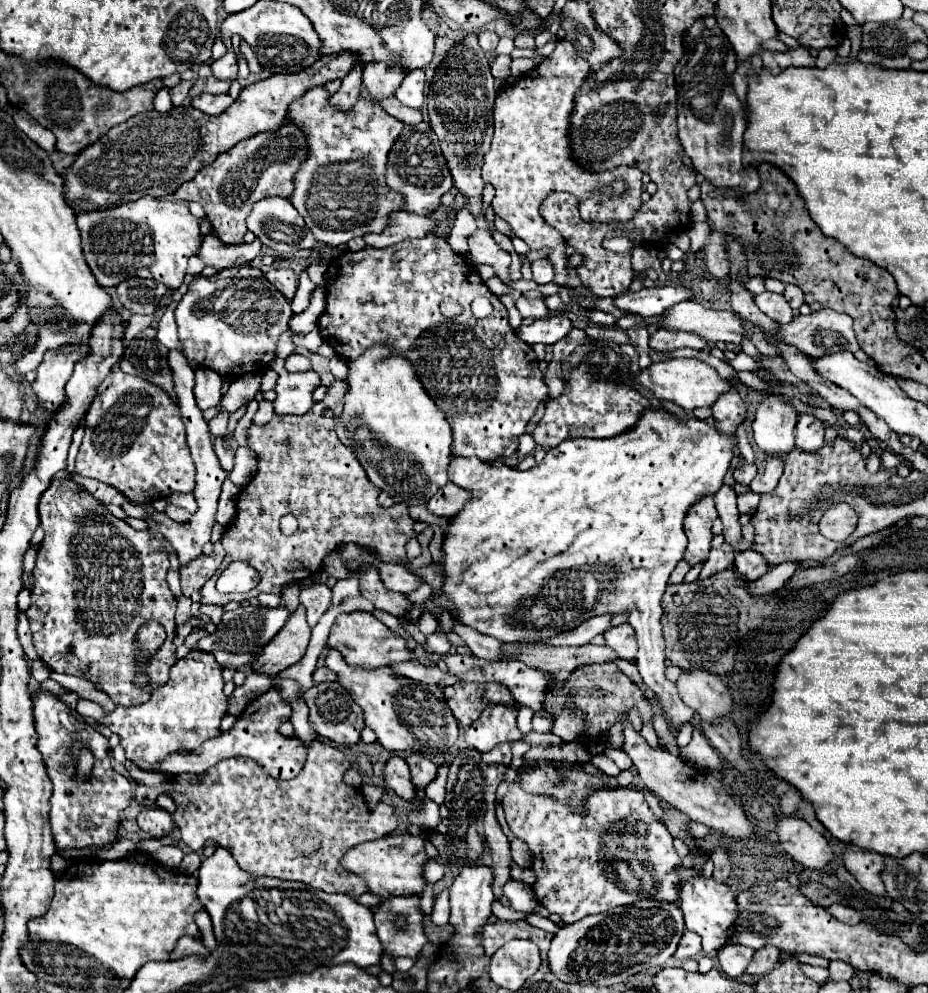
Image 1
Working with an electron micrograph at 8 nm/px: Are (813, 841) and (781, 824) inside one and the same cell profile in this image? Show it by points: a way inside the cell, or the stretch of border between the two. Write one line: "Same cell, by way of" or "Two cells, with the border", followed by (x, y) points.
Same cell, by way of (805, 827)

